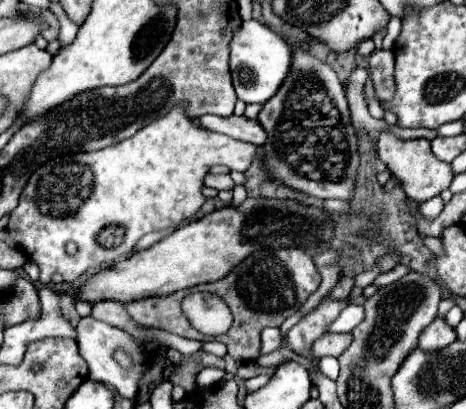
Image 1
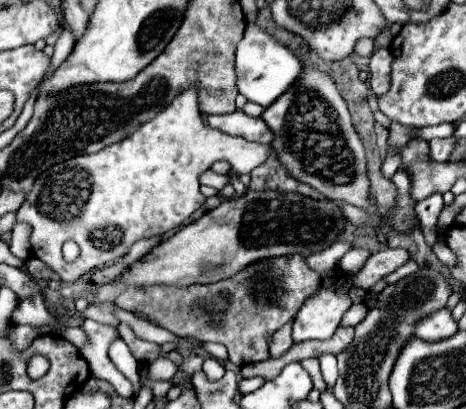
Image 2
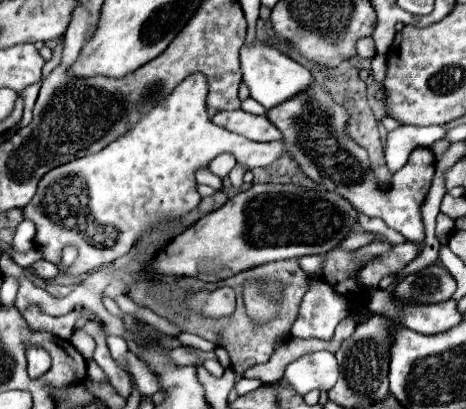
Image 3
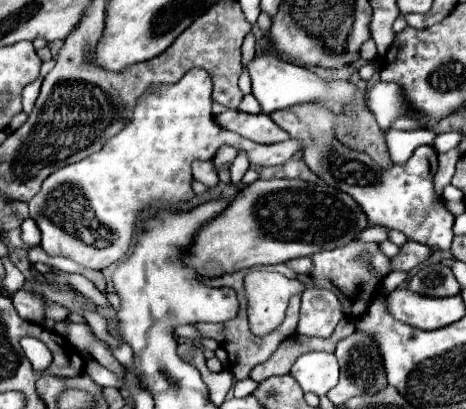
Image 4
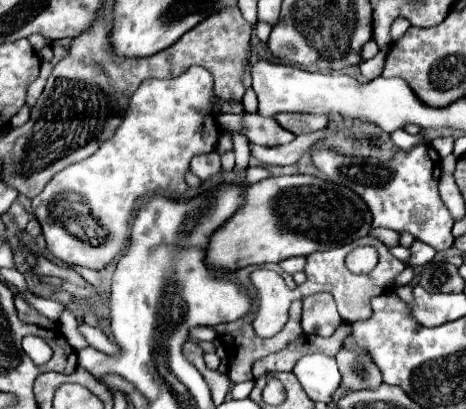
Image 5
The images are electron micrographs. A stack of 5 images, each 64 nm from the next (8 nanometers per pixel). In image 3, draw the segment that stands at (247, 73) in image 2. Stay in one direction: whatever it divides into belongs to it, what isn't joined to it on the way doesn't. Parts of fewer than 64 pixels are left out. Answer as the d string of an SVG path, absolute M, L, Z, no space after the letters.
M258 40L252 46L242 46L240 50L240 64L242 64L242 78L250 90L250 96L260 102L266 110L274 108L276 104L282 104L284 100L290 100L292 96L298 96L304 92L304 88L310 88L314 82L314 76L310 74L308 68L298 64L296 60L288 58L286 54L260 44Z

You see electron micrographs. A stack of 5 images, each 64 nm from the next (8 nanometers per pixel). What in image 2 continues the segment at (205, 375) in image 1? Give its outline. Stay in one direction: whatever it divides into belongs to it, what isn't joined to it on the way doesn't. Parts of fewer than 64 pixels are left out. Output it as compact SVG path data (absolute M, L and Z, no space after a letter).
M208 358L204 362L204 372L206 372L206 376L210 380L220 380L224 376L224 368L222 368L222 364L216 358Z

